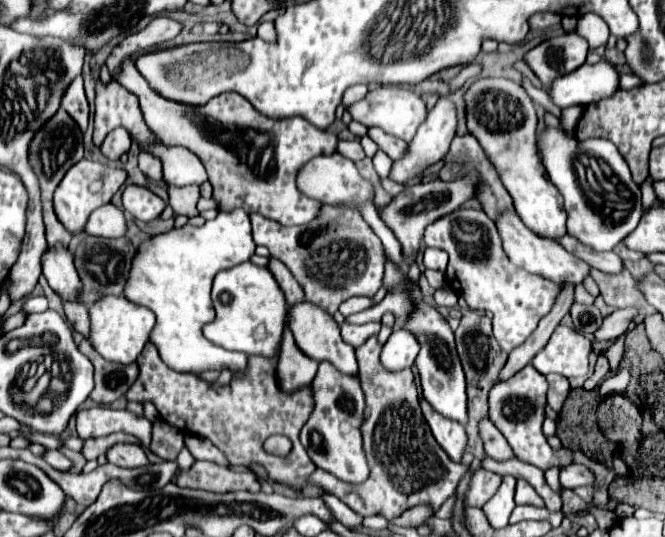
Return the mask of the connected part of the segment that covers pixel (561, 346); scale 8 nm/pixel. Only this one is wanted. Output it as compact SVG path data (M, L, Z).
M558 326L550 336L548 344L534 356L532 366L548 376L548 374L562 374L566 378L572 376L586 376L588 374L588 356L592 342L582 336L580 332Z

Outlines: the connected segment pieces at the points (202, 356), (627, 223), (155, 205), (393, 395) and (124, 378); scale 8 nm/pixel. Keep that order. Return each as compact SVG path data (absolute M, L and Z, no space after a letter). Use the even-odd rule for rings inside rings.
M236 208L232 212L218 212L214 220L208 220L204 226L192 226L186 224L182 228L172 228L164 234L156 234L142 242L132 258L132 268L124 286L124 296L136 304L142 304L150 308L156 314L156 324L150 332L150 340L156 344L162 360L178 370L178 372L194 372L202 374L206 370L224 370L230 368L232 372L244 370L246 368L246 356L228 352L212 342L208 342L202 334L202 326L214 318L214 308L212 308L211 289L212 280L216 273L222 268L230 268L232 264L240 264L250 260L254 254L254 240L250 232L250 218L244 210Z
M544 128L542 134L538 136L538 152L550 180L564 196L564 208L568 214L568 222L566 222L568 234L574 234L582 244L598 252L606 252L612 250L616 244L620 244L638 226L642 216L640 186L632 180L626 160L610 140L604 138L578 140L560 128Z
M128 184L122 192L122 202L124 208L142 222L150 222L154 218L158 218L162 214L162 210L166 208L166 202L156 196L154 192L150 192L144 186L136 186L136 184Z
M376 336L368 338L362 346L356 348L358 372L366 398L364 422L360 426L360 432L370 466L368 478L360 484L348 484L318 468L314 474L310 474L312 478L308 478L308 482L336 494L362 518L370 514L382 514L386 520L394 520L402 512L420 504L428 504L436 514L442 502L454 496L456 484L468 470L468 466L452 462L434 440L420 412L418 388L414 384L412 370L408 368L398 374L390 374L380 366L380 350L382 346L378 344Z
M82 340L80 344L80 352L90 358L90 362L94 364L94 380L96 386L90 394L92 400L96 402L114 402L120 396L126 394L126 390L134 384L136 376L138 376L138 366L136 364L114 364L114 362L106 362L104 358L100 358L100 354L96 354L96 350L92 348L92 344L88 340Z

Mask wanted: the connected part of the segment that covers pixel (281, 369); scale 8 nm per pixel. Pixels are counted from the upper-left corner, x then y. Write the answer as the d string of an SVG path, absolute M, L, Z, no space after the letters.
M286 328L284 340L282 340L282 350L280 350L280 360L276 368L276 378L280 384L280 390L284 392L296 392L304 386L310 386L310 382L316 376L319 363L306 354L302 354L294 342L292 332Z

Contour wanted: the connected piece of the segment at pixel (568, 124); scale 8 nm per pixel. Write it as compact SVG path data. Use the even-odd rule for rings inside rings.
M564 108L562 110L562 116L560 116L560 124L566 132L574 130L576 128L576 122L580 120L580 114L582 114L582 108Z

